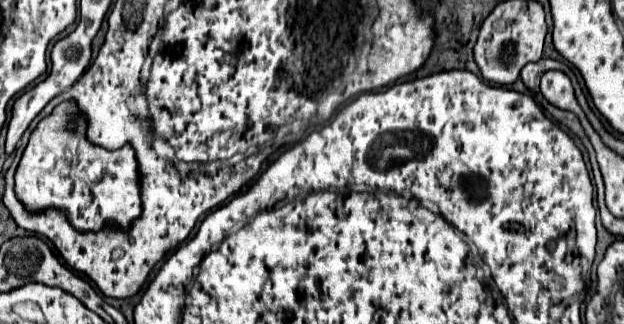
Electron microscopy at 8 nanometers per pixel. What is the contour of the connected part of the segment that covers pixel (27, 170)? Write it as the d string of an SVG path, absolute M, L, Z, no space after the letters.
M60 103L32 131L28 147L16 169L16 197L30 213L48 209L64 211L72 227L80 233L96 233L106 227L128 231L132 221L142 215L140 173L136 153L130 145L118 151L106 151L88 143L84 135L84 119L76 121L76 131L68 127L68 115L74 115L72 103Z

